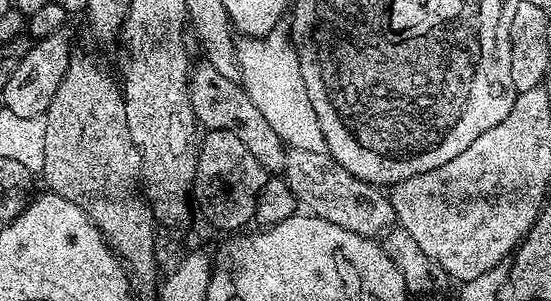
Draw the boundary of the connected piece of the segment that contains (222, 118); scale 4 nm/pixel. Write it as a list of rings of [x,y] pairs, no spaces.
[[[204,62],[198,63],[189,73],[189,97],[191,98],[191,110],[195,114],[198,125],[202,129],[231,128],[239,142],[259,158],[259,162],[269,174],[281,174],[285,170],[286,144],[281,141],[279,134],[271,130],[267,118],[259,114],[255,102],[245,93],[244,88],[236,80],[223,78],[215,66]]]

